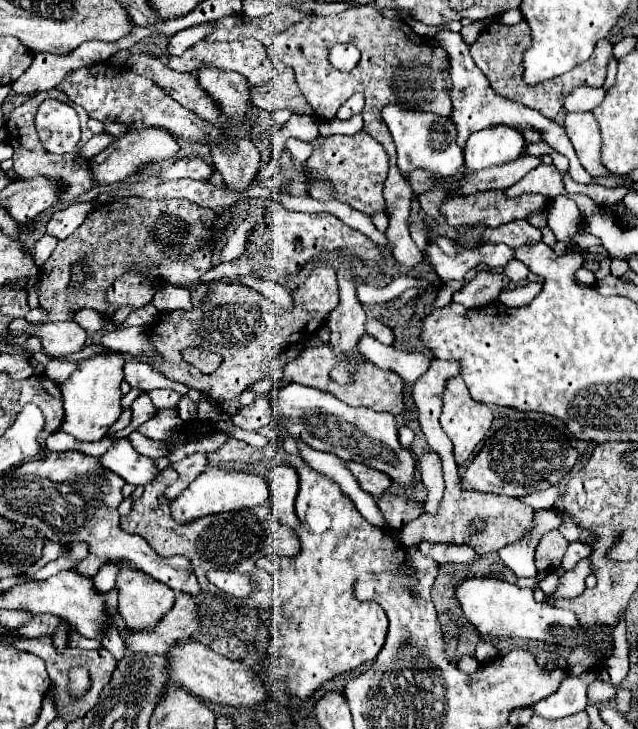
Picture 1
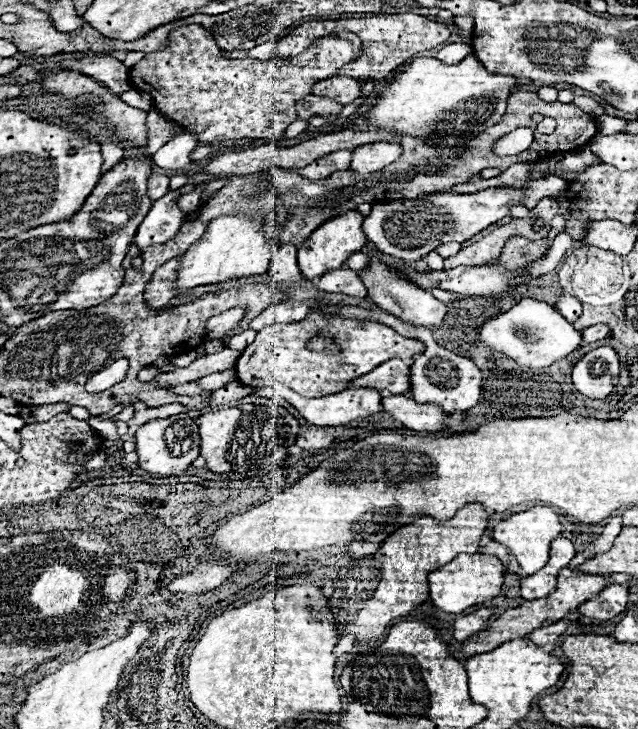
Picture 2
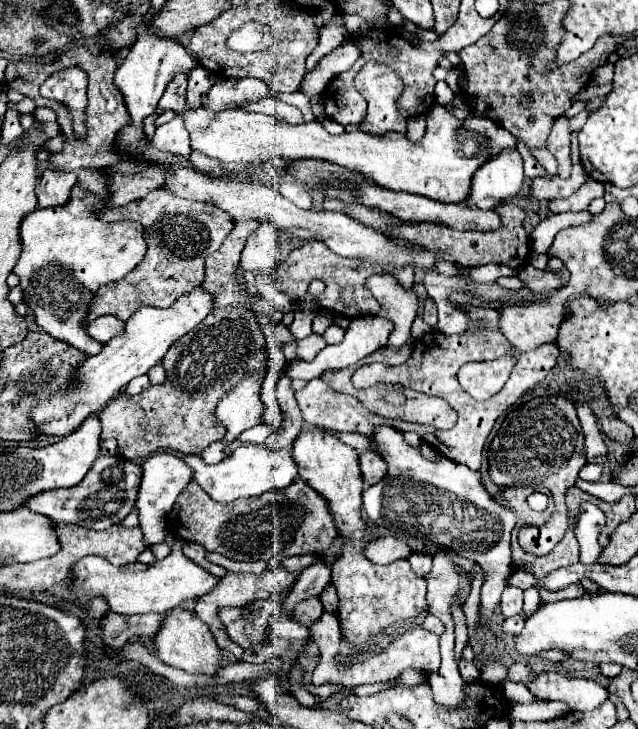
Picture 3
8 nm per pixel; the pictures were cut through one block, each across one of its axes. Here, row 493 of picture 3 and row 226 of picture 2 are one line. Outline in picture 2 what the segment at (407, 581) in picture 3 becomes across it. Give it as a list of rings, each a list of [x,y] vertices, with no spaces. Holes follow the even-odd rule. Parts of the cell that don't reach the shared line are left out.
[[[350,210],[346,214],[330,218],[322,226],[318,226],[316,232],[312,232],[308,236],[308,240],[298,248],[298,266],[300,266],[302,274],[308,280],[316,280],[316,278],[320,278],[320,274],[340,268],[352,252],[358,252],[368,242],[366,234],[362,230],[362,222],[364,222],[364,216],[358,210]]]

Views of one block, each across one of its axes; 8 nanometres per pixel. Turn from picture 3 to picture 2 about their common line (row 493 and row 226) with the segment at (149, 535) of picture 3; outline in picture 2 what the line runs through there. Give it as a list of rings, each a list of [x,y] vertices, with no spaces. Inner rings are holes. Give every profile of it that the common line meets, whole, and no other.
[[[170,190],[166,196],[162,196],[152,204],[152,210],[138,226],[134,238],[140,250],[160,242],[168,242],[178,234],[180,224],[186,220],[186,214],[178,206],[178,198],[180,194],[176,190]]]

